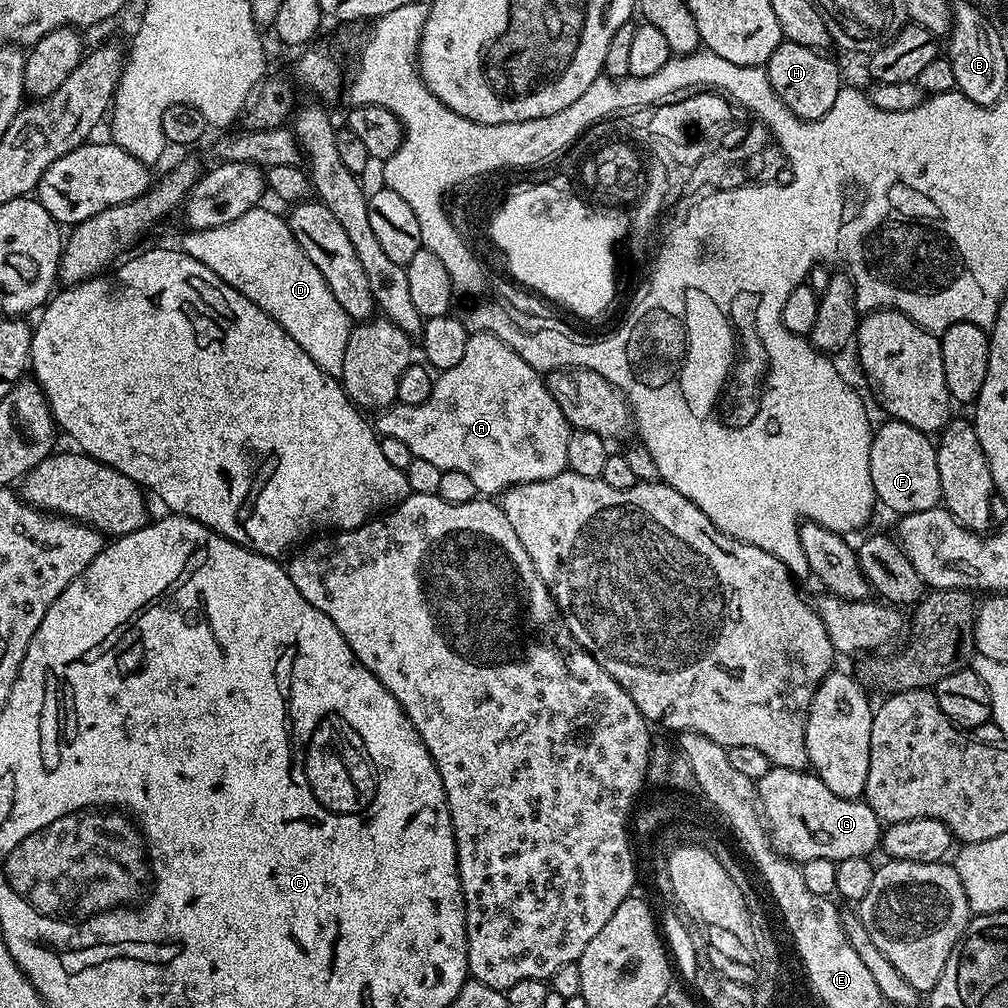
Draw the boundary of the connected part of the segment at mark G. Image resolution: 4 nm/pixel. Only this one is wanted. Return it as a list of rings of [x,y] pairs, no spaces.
[[[769,767],[768,773],[758,782],[758,802],[765,807],[765,813],[770,814],[776,822],[778,839],[788,844],[798,862],[814,858],[838,861],[855,856],[871,857],[872,851],[881,847],[882,821],[876,817],[872,807],[863,799],[847,800],[834,794],[834,790],[830,790],[830,786],[826,786],[811,771]]]

